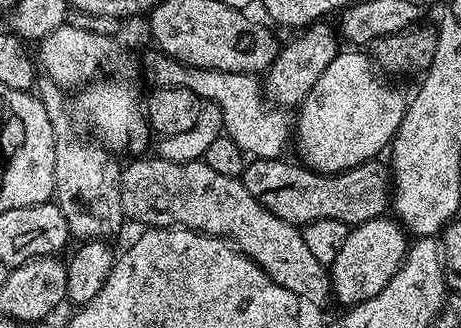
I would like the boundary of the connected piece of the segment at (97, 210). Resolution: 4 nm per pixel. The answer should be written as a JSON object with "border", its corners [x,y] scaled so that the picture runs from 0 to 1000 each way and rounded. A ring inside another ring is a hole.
{"border":[[[100,238],[80,256],[85,308],[98,323],[98,348],[106,348],[106,372],[119,412],[119,491],[115,494],[115,543],[119,546],[119,595],[115,619],[141,652],[148,710],[174,735],[239,735],[271,686],[267,631],[262,628],[262,579],[258,530],[262,500],[234,454],[195,412],[178,415],[154,369],[154,341],[145,332],[148,284],[124,262],[124,250]]]}

